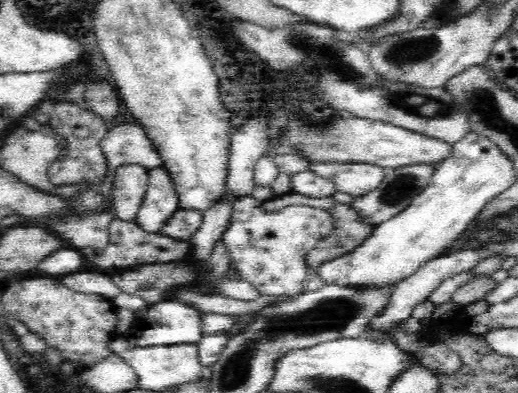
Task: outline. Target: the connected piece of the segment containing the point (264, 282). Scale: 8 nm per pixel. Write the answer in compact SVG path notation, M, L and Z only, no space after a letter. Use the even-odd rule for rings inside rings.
M241 196L233 204L231 222L222 234L222 241L231 255L230 266L239 271L241 278L249 281L261 295L282 296L292 299L305 293L305 284L312 276L306 266L306 256L313 250L320 240L330 238L335 225L329 212L312 206L291 205L277 212L264 212L262 203L252 196Z

